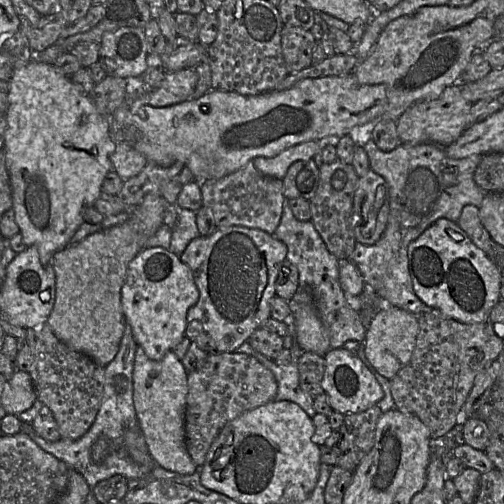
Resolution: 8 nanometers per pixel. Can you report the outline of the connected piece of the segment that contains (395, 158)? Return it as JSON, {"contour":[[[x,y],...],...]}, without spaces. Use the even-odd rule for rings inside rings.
{"contour":[[[373,139],[369,140],[363,148],[368,155],[371,170],[382,176],[387,182],[390,211],[388,223],[381,238],[373,245],[357,242],[348,260],[358,267],[366,287],[374,291],[383,305],[401,308],[416,316],[430,312],[433,308],[426,305],[413,289],[408,263],[409,245],[438,219],[446,218],[457,223],[464,206],[469,204],[478,208],[481,206],[487,192],[475,183],[474,172],[484,154],[453,159],[446,154],[444,148],[433,144],[413,146],[404,143],[400,143],[390,152],[385,152],[376,146]]]}

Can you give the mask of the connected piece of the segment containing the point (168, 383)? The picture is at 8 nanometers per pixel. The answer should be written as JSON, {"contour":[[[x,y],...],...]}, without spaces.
{"contour":[[[137,346],[133,368],[133,402],[138,425],[155,463],[181,475],[192,475],[199,471],[187,451],[185,440],[187,376],[188,372],[173,350],[155,361]]]}

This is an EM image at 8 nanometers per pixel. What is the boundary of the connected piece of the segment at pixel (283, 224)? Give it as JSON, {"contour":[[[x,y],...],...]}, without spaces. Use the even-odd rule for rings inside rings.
{"contour":[[[285,200],[280,223],[273,234],[287,247],[286,260],[291,262],[299,273],[299,290],[307,291],[315,309],[329,332],[331,349],[342,348],[344,343],[364,341],[367,328],[363,325],[359,310],[359,298],[347,297],[339,283],[339,260],[329,252],[323,239],[310,221],[297,220]]]}

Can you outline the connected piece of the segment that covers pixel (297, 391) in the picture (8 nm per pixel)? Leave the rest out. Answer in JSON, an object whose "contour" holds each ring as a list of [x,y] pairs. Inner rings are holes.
{"contour":[[[291,319],[287,322],[287,334],[291,336],[291,360],[287,365],[279,366],[273,360],[255,351],[248,342],[244,342],[235,352],[244,353],[256,358],[265,368],[270,370],[277,382],[276,401],[291,401],[298,404],[312,419],[316,414],[313,398],[302,390],[299,384],[298,361],[303,350],[296,341],[295,329]]]}

